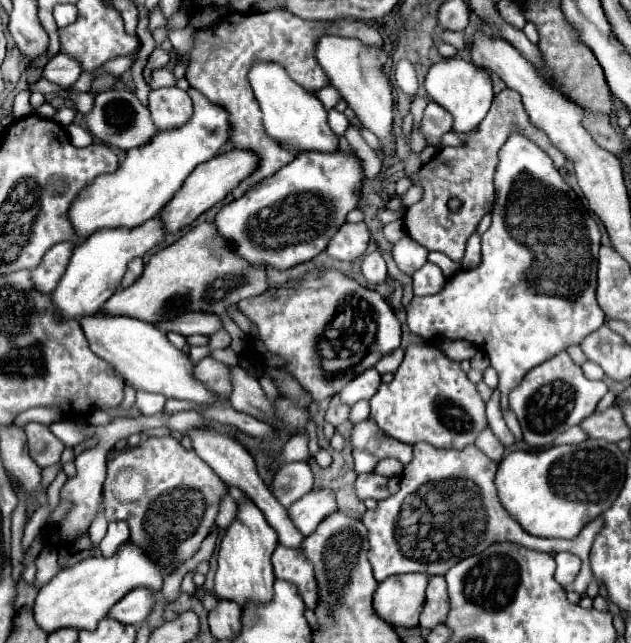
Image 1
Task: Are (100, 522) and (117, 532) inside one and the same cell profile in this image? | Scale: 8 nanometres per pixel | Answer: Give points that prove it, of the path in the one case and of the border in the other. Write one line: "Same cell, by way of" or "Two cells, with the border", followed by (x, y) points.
Two cells, with the border (97, 551), (99, 549), (100, 542), (104, 539), (104, 536), (106, 535), (109, 523)

